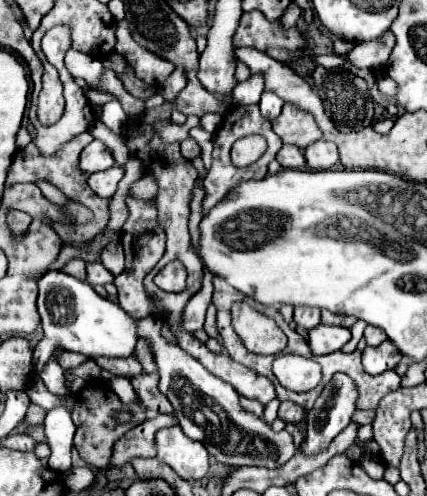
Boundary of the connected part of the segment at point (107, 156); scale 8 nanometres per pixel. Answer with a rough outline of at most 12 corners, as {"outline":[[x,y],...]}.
{"outline":[[99,140],[81,152],[81,170],[87,174],[113,164],[109,148]]}

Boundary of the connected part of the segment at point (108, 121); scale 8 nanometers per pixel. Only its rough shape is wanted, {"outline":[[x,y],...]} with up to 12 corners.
{"outline":[[119,102],[103,106],[101,122],[123,136],[125,112]]}

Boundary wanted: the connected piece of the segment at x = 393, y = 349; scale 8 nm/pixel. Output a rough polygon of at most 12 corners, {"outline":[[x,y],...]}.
{"outline":[[391,340],[363,350],[369,374],[395,368],[403,354]]}

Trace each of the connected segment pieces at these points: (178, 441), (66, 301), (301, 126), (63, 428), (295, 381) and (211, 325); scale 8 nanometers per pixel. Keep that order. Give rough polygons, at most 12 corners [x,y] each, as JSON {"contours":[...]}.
{"contours":[[[181,426],[155,434],[157,460],[183,480],[209,470],[205,446]],[[65,272],[39,280],[45,338],[53,348],[129,358],[135,324],[119,304]],[[283,106],[273,132],[301,150],[321,138],[313,116]],[[67,406],[45,416],[49,468],[71,468],[75,424]],[[297,354],[277,356],[273,374],[293,392],[321,380],[321,366]],[[213,303],[206,312],[204,329],[211,338],[219,338],[216,308]]]}

